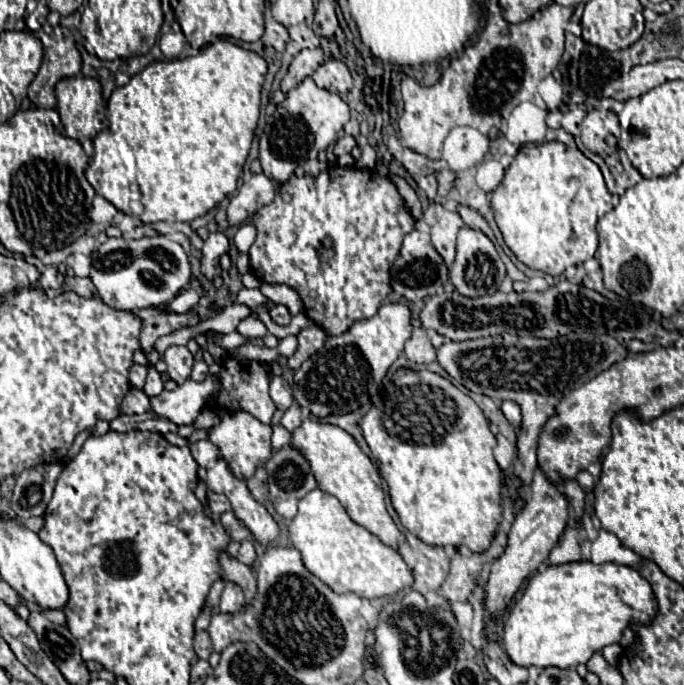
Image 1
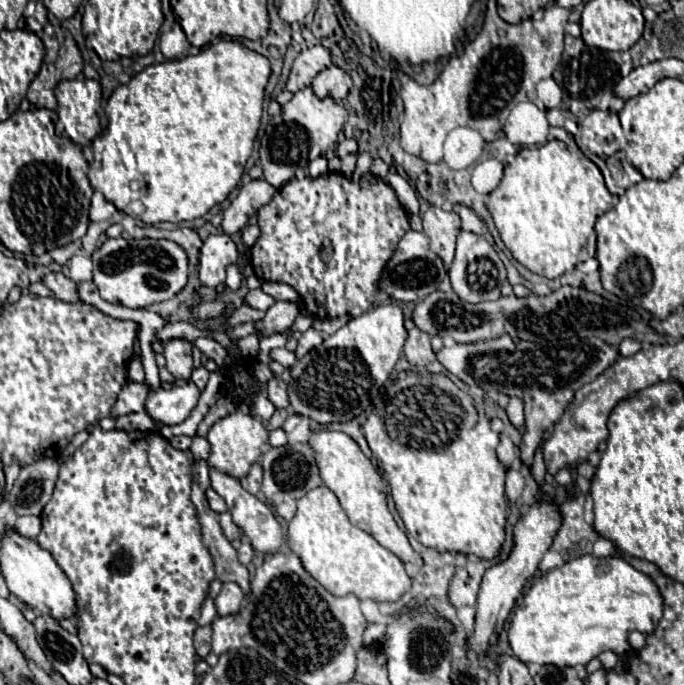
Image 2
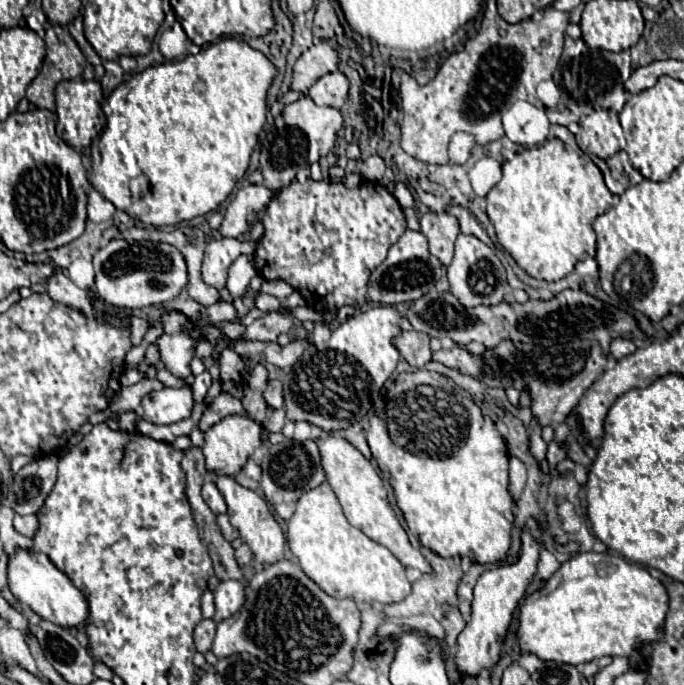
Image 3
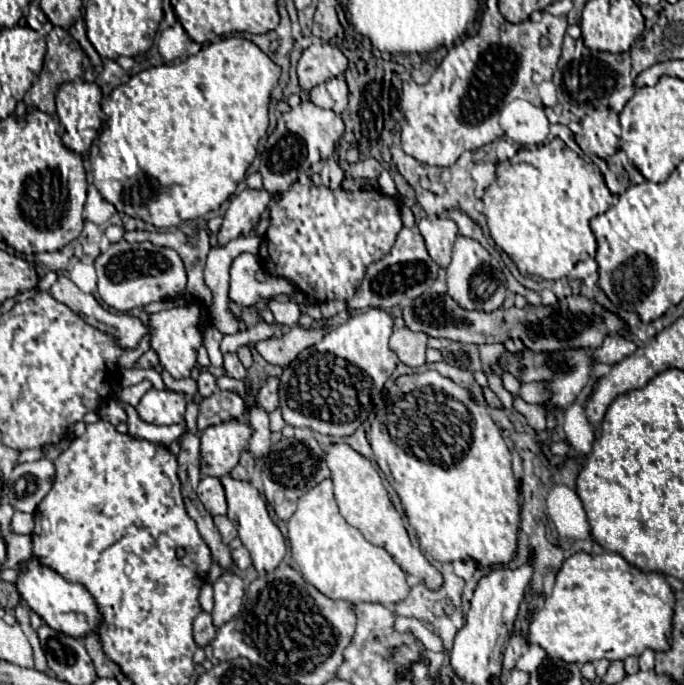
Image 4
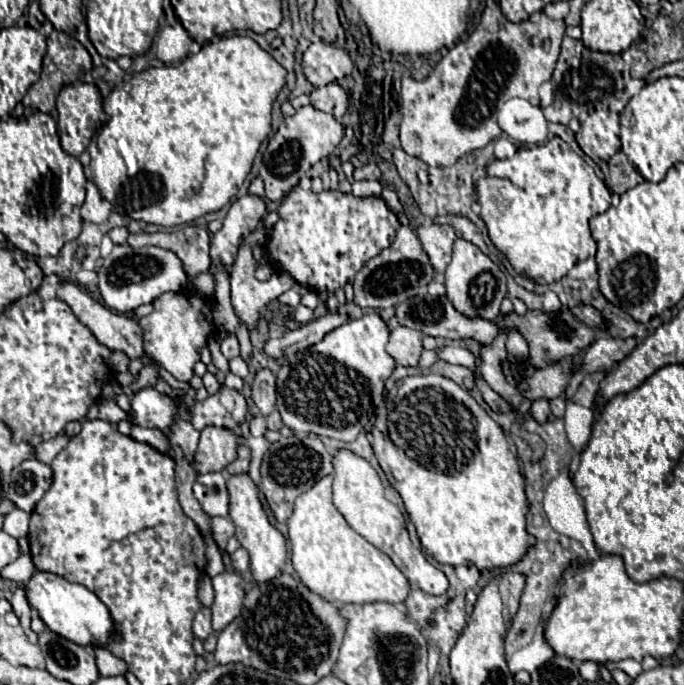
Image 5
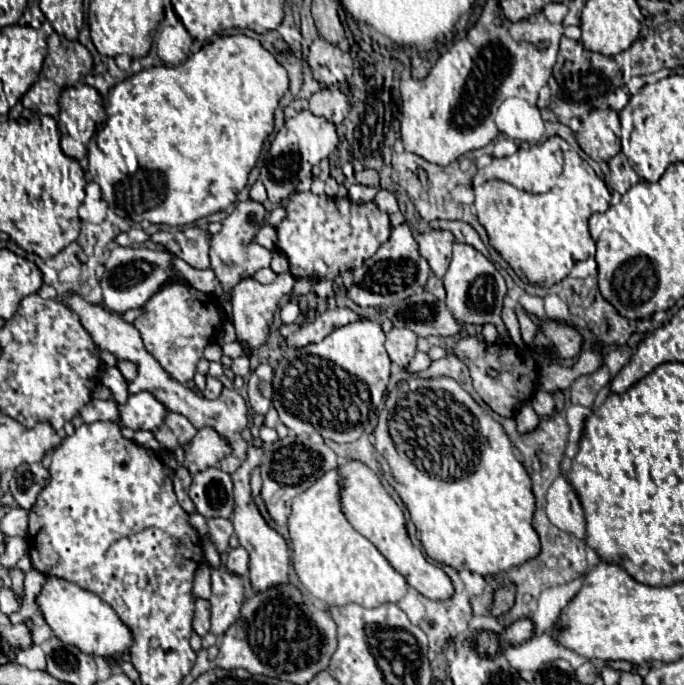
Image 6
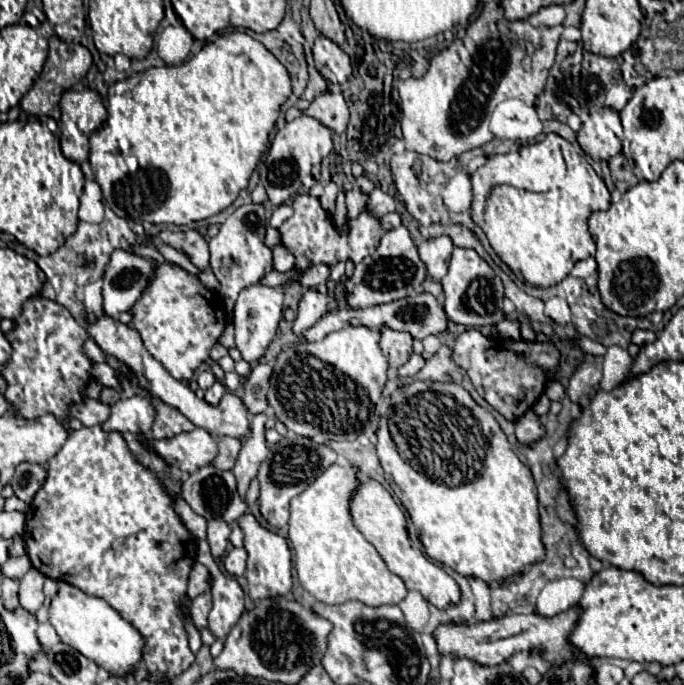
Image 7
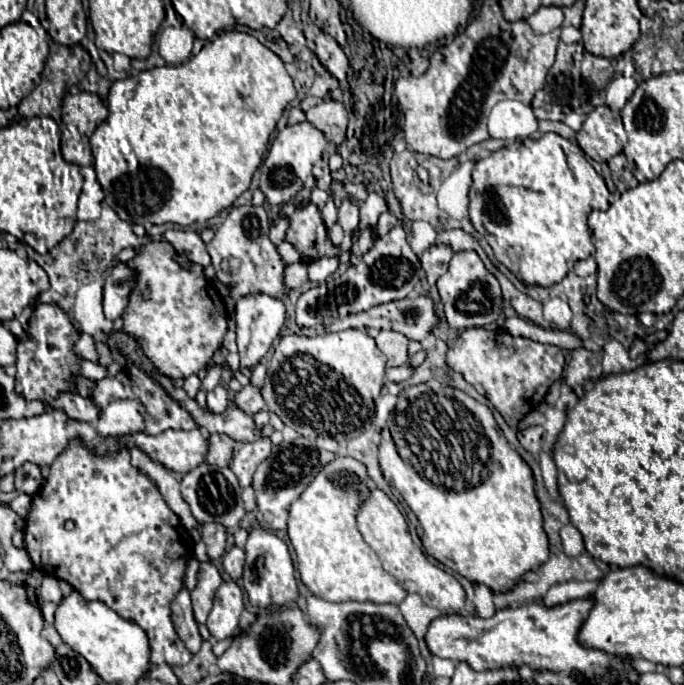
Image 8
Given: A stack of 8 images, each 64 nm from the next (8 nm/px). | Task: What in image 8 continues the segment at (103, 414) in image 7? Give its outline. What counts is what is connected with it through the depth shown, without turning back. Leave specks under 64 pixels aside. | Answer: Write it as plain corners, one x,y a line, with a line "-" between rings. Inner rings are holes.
60,392
60,396
52,400
52,408
64,410
70,418
84,422
96,422
100,416
100,410
88,398
82,398
80,394
72,394
72,392

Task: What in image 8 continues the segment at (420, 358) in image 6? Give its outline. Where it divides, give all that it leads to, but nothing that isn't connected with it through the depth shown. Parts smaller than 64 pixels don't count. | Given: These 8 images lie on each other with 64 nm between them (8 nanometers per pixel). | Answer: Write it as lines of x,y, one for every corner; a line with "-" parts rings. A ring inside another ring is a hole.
404,364
404,366
398,366
398,368
386,368
386,382
404,382
412,376
412,368
410,364

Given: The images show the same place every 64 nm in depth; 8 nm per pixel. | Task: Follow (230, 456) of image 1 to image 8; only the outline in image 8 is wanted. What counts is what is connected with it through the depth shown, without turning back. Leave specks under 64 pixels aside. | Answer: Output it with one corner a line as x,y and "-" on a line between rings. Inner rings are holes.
168,430
156,436
138,432
126,436
124,448
130,450
134,446
140,448
144,454
148,454
154,462
160,462
164,468
182,474
200,466
208,450
208,442
198,430
192,432

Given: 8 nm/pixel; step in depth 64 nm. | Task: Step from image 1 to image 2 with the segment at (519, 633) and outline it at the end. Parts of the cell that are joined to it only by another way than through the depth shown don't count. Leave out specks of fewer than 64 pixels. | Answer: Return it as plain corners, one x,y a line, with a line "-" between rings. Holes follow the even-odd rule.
592,554
578,556
574,560
568,560
564,566
542,574
540,580
532,584
532,588
522,598
524,602
516,606
512,624
508,630
508,640
514,650
514,654
522,662
536,662
536,664
554,664
554,666
576,666
576,664
588,664
598,654
612,650
620,656
628,654
632,650
628,642
628,634
638,630
642,634
652,634
656,624
662,616
664,598
654,584
654,580
630,566
620,556
608,556
608,558
596,558

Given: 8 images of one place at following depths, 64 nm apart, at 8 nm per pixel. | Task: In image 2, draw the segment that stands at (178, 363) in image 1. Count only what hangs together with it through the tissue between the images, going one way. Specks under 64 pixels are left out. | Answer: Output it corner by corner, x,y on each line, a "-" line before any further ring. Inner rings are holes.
172,338
164,342
166,368
176,380
190,380
192,374
192,342
184,338

